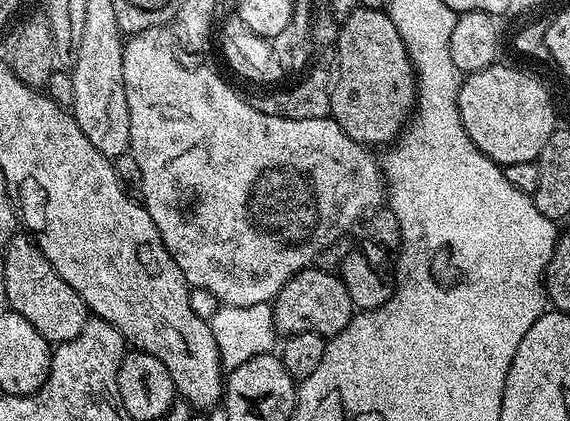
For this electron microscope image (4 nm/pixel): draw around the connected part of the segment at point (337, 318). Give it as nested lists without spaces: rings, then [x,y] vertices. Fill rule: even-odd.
[[[309,267],[295,273],[282,287],[282,291],[271,302],[274,327],[281,338],[287,339],[303,333],[313,333],[325,339],[333,337],[354,316],[350,291],[346,291],[335,272]]]

